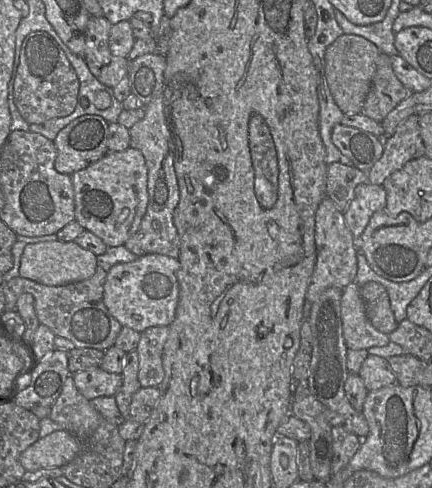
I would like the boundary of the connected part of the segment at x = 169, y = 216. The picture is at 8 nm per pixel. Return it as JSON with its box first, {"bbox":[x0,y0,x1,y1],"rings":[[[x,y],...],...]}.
{"bbox":[124,93,180,258],"rings":[[[163,93],[145,106],[144,117],[129,128],[130,147],[141,151],[148,169],[148,205],[137,232],[124,246],[137,256],[163,254],[178,258],[180,252],[179,235],[174,224],[173,214],[179,202],[179,187],[170,152],[170,131],[164,115]]]}

